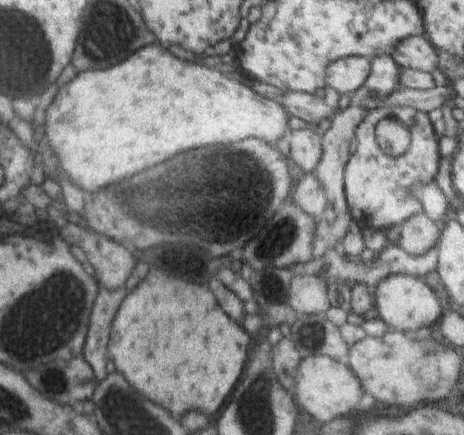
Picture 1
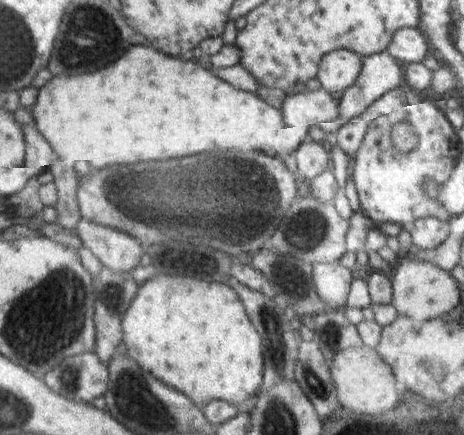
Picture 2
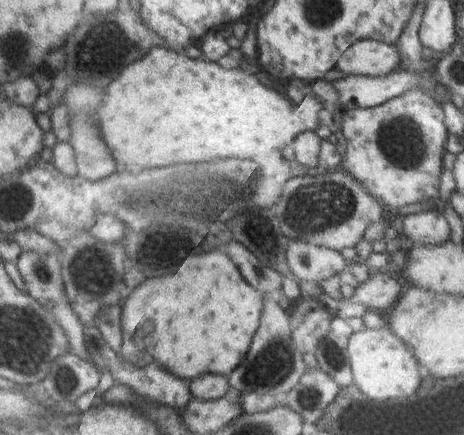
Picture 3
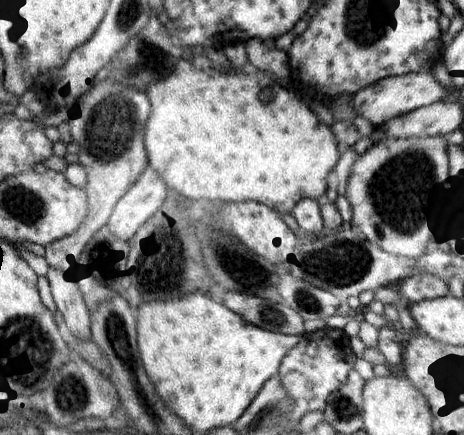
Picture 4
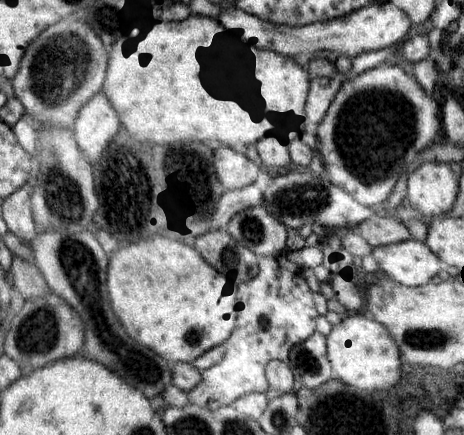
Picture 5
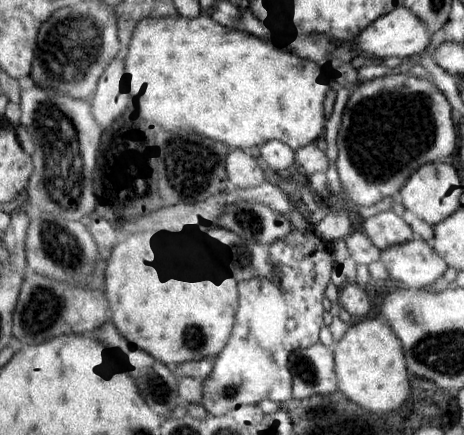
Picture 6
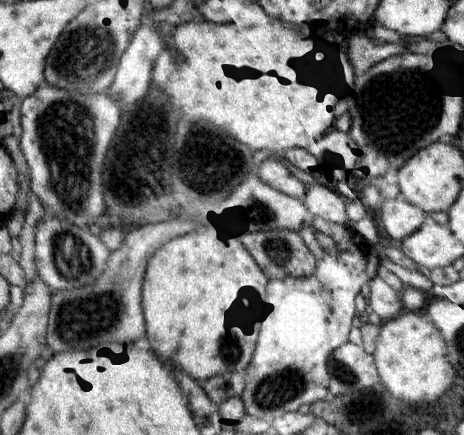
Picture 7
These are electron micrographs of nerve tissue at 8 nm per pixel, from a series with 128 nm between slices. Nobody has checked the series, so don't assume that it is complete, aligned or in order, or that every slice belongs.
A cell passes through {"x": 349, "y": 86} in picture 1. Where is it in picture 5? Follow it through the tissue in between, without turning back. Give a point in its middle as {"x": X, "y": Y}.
{"x": 376, "y": 27}

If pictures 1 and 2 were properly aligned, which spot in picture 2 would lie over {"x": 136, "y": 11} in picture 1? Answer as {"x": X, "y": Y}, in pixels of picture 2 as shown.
{"x": 118, "y": 15}

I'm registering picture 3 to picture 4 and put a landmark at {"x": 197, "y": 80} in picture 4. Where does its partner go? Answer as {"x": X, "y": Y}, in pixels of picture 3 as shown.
{"x": 174, "y": 64}

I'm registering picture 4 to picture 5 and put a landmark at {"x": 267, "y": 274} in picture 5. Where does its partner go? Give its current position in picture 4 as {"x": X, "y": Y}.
{"x": 316, "y": 327}

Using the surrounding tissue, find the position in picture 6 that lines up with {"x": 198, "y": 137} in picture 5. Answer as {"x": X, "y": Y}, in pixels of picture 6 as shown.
{"x": 207, "y": 139}

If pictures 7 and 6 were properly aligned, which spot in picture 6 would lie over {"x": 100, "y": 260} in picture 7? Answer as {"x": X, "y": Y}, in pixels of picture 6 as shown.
{"x": 70, "y": 240}

